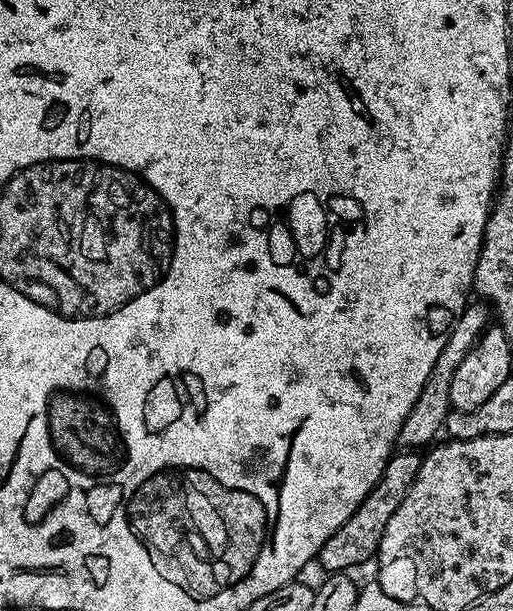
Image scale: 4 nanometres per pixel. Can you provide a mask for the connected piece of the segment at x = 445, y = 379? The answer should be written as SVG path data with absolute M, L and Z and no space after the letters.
M467 305L466 309L455 317L454 327L450 330L448 340L436 359L436 364L432 364L432 372L428 372L428 380L424 380L424 388L420 392L420 396L416 396L416 404L412 404L412 412L408 416L408 420L404 420L404 428L400 428L397 440L399 447L426 448L435 441L433 438L437 434L443 433L446 417L452 409L450 405L452 376L456 372L456 368L460 368L460 360L464 360L464 356L468 356L470 349L477 344L478 337L488 329L492 322L491 311L485 305L477 305Z

